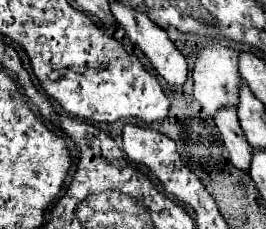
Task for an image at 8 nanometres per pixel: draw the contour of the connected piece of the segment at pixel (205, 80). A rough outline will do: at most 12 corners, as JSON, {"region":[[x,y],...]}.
{"region":[[212,44],[198,54],[194,98],[214,116],[238,106],[238,52]]}

